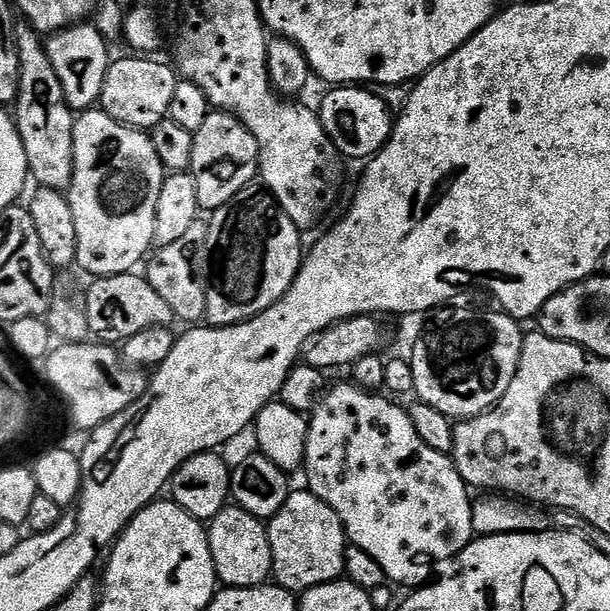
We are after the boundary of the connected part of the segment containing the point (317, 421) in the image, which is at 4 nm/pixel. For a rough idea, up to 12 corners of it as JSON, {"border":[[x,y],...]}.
{"border":[[397,400],[308,417],[305,488],[387,582],[475,540],[471,490]]}

